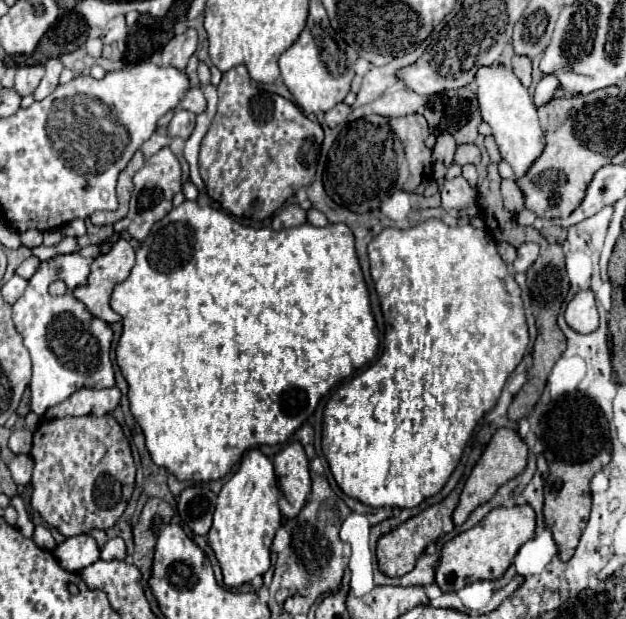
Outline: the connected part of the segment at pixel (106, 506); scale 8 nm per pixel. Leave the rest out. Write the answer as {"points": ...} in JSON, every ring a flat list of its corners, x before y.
{"points":[[106,414,102,418,96,418,96,416,80,416,80,418,74,418,74,416,66,416,66,418,56,418,56,420,42,420,40,426,36,428,34,432,34,446,32,446,32,452,30,452,32,460,34,460,34,472,32,472,32,508,36,512,40,512,42,520,50,526,50,528,56,528,60,534,64,534,66,538,70,536,76,536,76,534,86,534,94,528,112,528,116,524,116,520,122,516,122,512,126,510,126,504,132,496,132,490,134,490,134,474,136,474,136,466,134,466,134,460,132,460,132,452,130,452,130,444,128,444,128,438,124,436,120,424,114,420,112,414]]}

